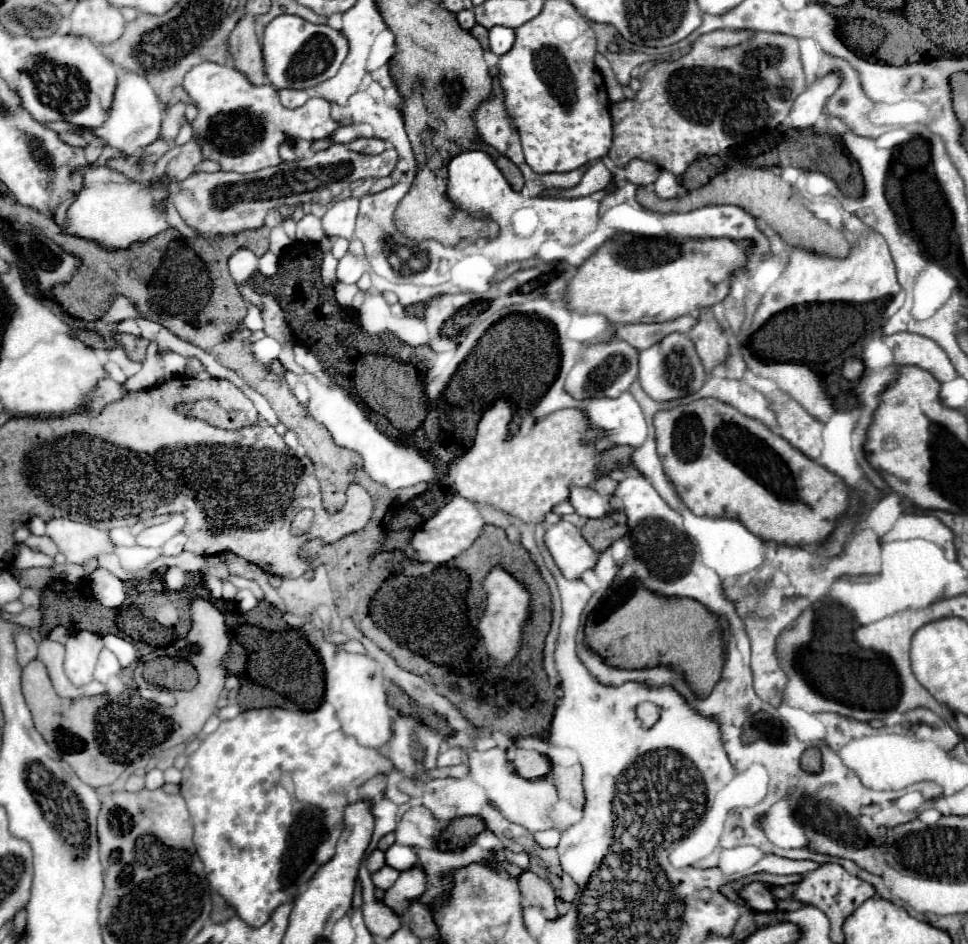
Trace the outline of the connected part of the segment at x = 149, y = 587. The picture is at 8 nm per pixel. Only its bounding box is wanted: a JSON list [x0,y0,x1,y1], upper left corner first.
[133,573,165,593]

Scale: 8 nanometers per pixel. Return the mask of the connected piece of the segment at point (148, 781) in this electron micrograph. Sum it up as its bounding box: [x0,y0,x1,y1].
[145,769,163,789]

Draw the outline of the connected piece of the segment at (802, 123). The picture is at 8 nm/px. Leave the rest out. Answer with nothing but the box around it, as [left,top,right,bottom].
[791,69,843,129]

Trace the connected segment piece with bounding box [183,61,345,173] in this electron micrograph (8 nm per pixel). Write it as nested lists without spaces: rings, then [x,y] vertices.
[[[205,61],[193,67],[183,81],[185,91],[197,103],[197,117],[191,123],[193,139],[199,141],[207,159],[221,165],[223,171],[253,173],[265,169],[265,159],[279,157],[279,131],[289,139],[305,139],[309,143],[331,137],[345,121],[335,121],[325,99],[309,99],[297,109],[287,109],[279,101],[273,85],[253,85],[249,77],[231,65]]]

